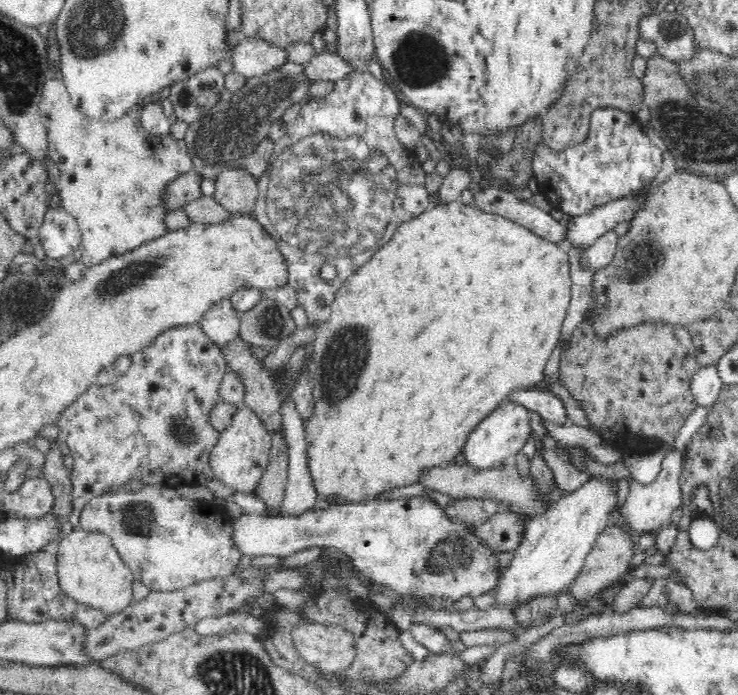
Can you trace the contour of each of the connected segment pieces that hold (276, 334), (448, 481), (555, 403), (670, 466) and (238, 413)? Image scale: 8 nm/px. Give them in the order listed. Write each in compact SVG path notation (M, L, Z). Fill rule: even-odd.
M264 295L254 308L239 313L239 338L250 346L272 350L297 329L290 309Z
M513 461L504 464L502 467L494 467L491 469L476 470L470 468L470 465L457 465L449 463L440 466L430 466L420 470L415 484L422 484L424 488L430 488L433 492L440 492L440 494L448 494L454 499L462 498L491 498L499 500L503 507L507 510L521 511L527 514L528 518L534 515L544 514L548 510L549 505L552 505L558 498L560 492L555 485L551 490L549 496L549 504L542 503L536 495L534 495L534 482L529 477L521 477L517 470L517 465ZM513 506L513 508L511 508Z
M527 387L514 390L506 400L518 403L528 412L536 412L542 418L560 426L569 423L562 399L552 390L540 390L539 387Z
M674 450L668 453L661 464L661 472L658 478L651 484L641 484L632 481L629 484L626 502L620 508L619 524L624 529L630 528L632 532L657 532L667 525L670 515L684 503L680 490L680 476L684 452Z
M242 405L237 408L230 424L219 433L209 456L209 465L215 480L228 486L232 492L251 494L261 480L262 472L271 457L272 436L266 431L260 417L250 408Z

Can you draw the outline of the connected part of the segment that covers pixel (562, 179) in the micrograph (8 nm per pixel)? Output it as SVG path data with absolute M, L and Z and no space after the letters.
M598 106L592 111L586 142L568 147L564 151L556 151L543 144L541 140L532 156L532 170L533 176L538 181L539 193L546 197L552 208L559 209L566 215L578 217L644 189L660 172L662 154L664 151L650 141L635 114L614 106Z

